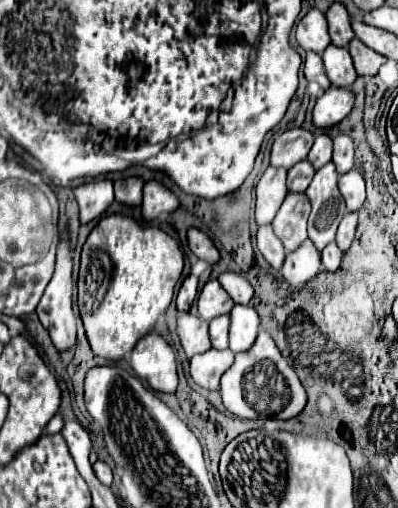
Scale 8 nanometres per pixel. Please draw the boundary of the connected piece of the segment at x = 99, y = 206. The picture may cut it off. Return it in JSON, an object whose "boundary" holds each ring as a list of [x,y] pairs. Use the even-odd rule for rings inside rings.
{"boundary":[[[92,180],[74,188],[78,206],[80,206],[80,222],[86,224],[100,216],[114,202],[112,180]]]}

